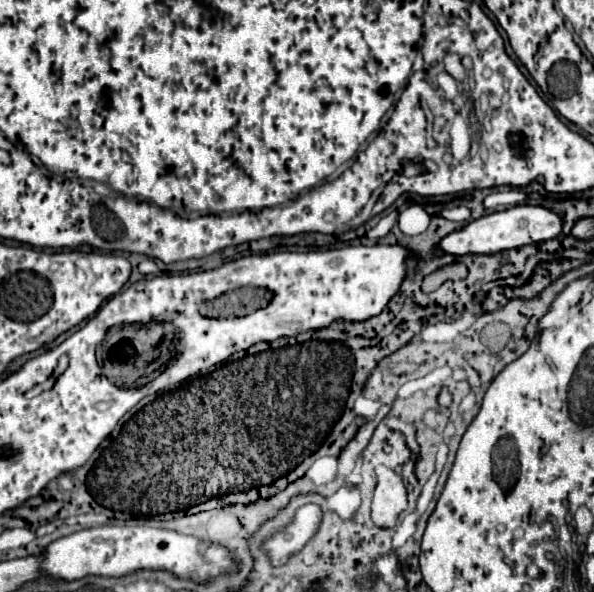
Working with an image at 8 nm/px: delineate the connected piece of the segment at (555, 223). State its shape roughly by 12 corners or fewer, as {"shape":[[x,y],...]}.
{"shape":[[513,206],[451,232],[439,250],[495,254],[559,236],[559,214]]}

